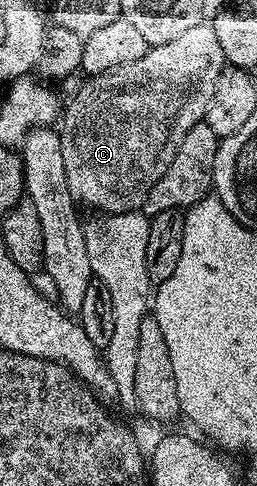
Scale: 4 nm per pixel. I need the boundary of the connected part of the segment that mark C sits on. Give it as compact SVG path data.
M204 23L203 25L195 25L195 29L187 29L187 33L167 41L167 45L150 47L147 53L143 53L143 57L139 57L139 61L131 61L128 65L119 65L119 69L111 69L102 75L86 78L84 80L86 83L74 93L73 100L67 103L64 108L63 122L59 127L63 166L67 168L67 189L71 189L73 202L82 208L97 207L93 209L100 209L110 215L118 215L128 211L141 211L151 193L151 189L155 185L155 181L159 181L159 177L163 177L163 173L167 173L167 165L171 165L171 160L174 159L183 137L187 137L187 132L196 123L204 120L207 109L215 97L215 85L219 85L219 73L226 65L225 54L219 46L219 37L215 37L213 24Z

